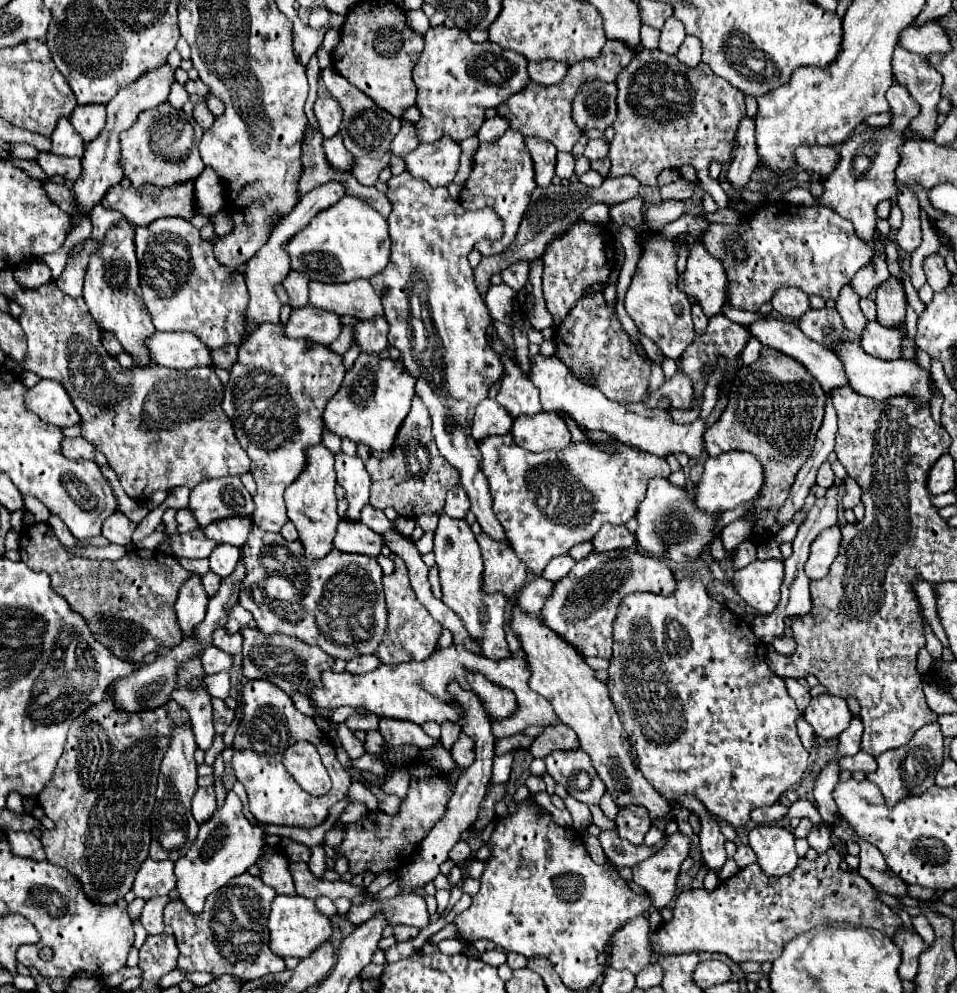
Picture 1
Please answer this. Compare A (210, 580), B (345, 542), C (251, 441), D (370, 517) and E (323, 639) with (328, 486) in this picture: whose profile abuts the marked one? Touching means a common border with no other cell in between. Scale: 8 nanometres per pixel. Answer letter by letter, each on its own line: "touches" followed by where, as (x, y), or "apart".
A: apart
B: touches (335, 533)
C: touches (298, 476)
D: apart
E: touches (309, 558)

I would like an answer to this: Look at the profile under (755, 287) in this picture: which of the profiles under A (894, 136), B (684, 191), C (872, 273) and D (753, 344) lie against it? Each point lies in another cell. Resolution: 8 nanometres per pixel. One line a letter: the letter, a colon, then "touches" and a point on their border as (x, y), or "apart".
A: touches (848, 220)
B: apart
C: touches (857, 272)
D: apart

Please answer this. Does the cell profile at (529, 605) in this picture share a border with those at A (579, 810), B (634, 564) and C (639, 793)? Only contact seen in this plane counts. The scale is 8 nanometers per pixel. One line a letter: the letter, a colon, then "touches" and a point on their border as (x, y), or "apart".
A: apart
B: touches (546, 599)
C: touches (524, 611)

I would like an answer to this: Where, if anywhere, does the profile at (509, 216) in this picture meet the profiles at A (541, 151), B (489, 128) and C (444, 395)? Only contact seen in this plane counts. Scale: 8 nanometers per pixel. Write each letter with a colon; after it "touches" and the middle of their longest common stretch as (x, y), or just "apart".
A: touches (532, 161)
B: touches (495, 139)
C: touches (483, 208)

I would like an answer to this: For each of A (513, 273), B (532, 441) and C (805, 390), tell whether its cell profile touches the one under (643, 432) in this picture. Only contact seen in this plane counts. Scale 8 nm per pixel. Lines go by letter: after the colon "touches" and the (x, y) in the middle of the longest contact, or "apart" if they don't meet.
A: apart
B: touches (550, 411)
C: touches (703, 440)

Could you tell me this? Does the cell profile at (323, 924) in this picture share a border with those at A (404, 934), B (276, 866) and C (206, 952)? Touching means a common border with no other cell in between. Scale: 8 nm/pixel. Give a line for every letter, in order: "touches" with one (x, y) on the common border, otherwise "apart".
A: apart
B: touches (285, 894)
C: touches (269, 932)

